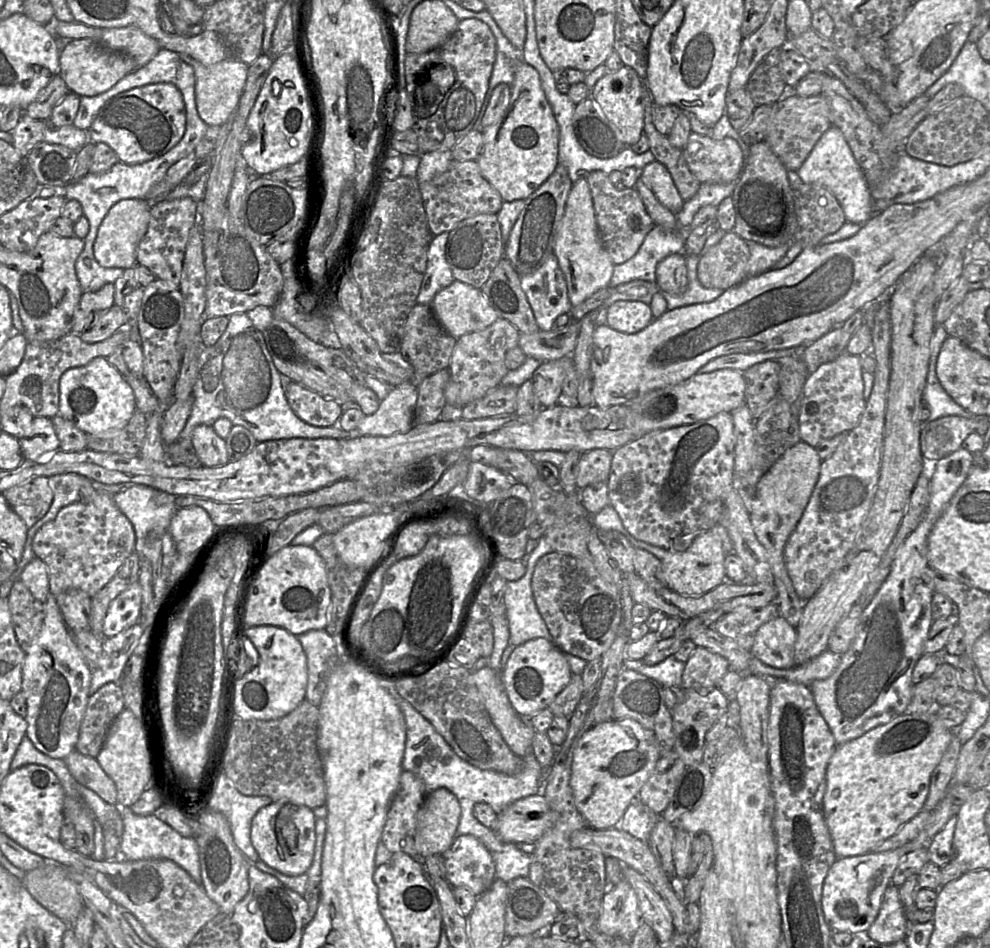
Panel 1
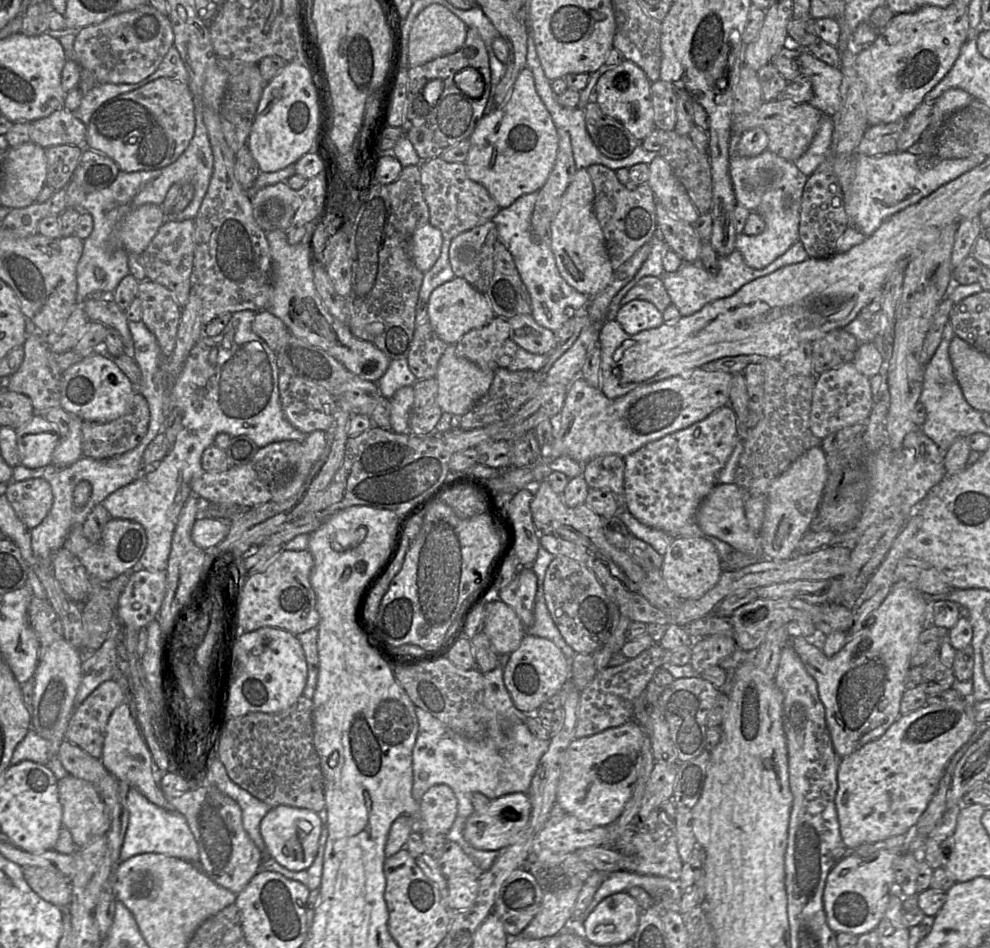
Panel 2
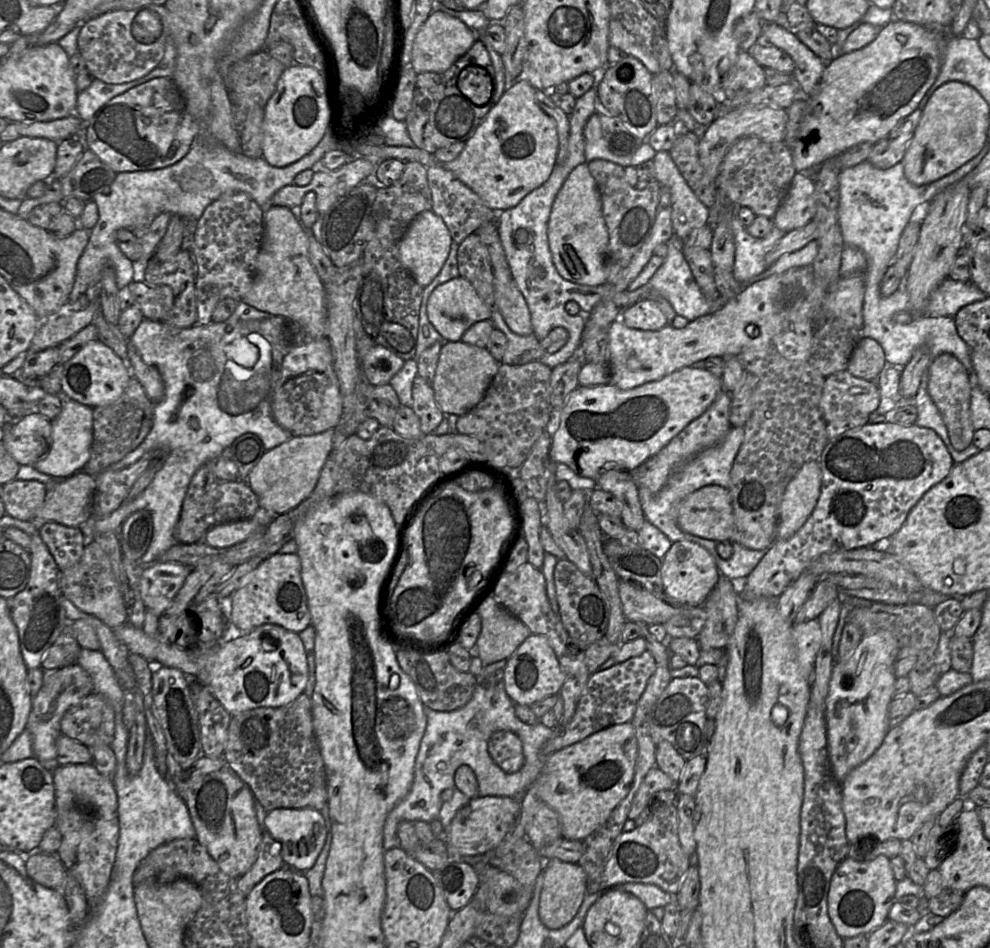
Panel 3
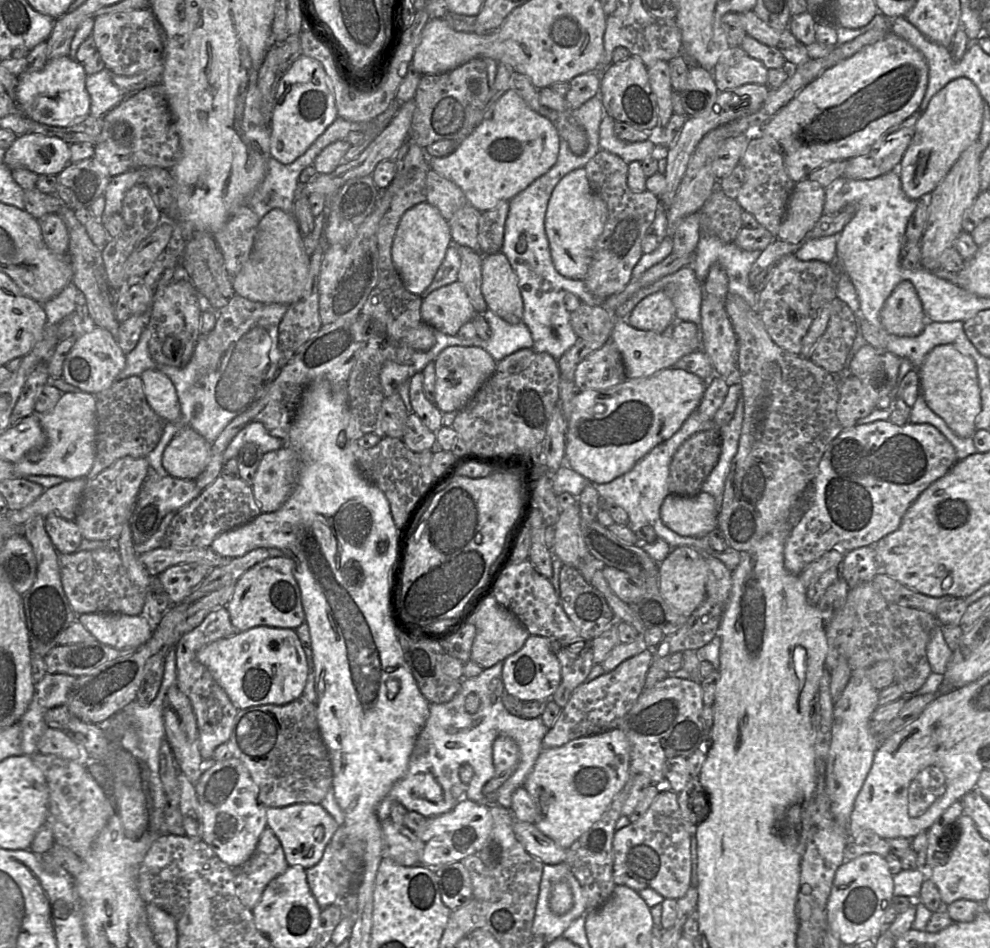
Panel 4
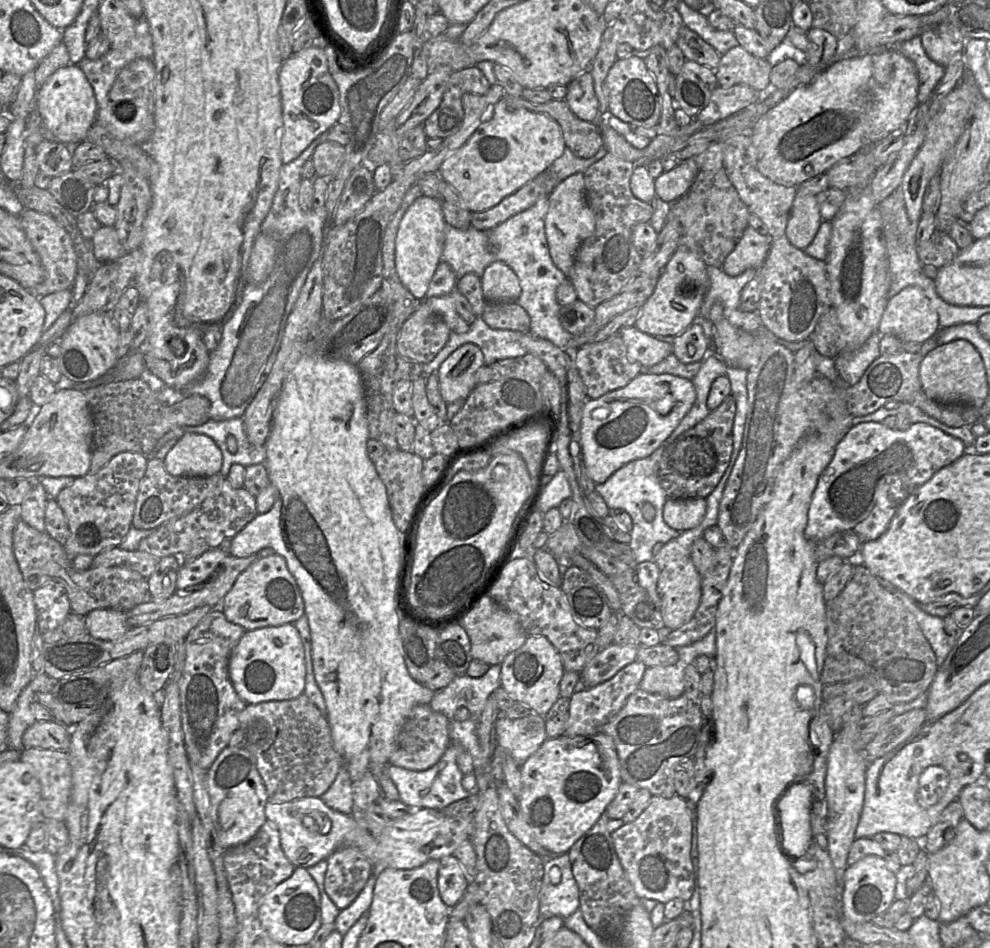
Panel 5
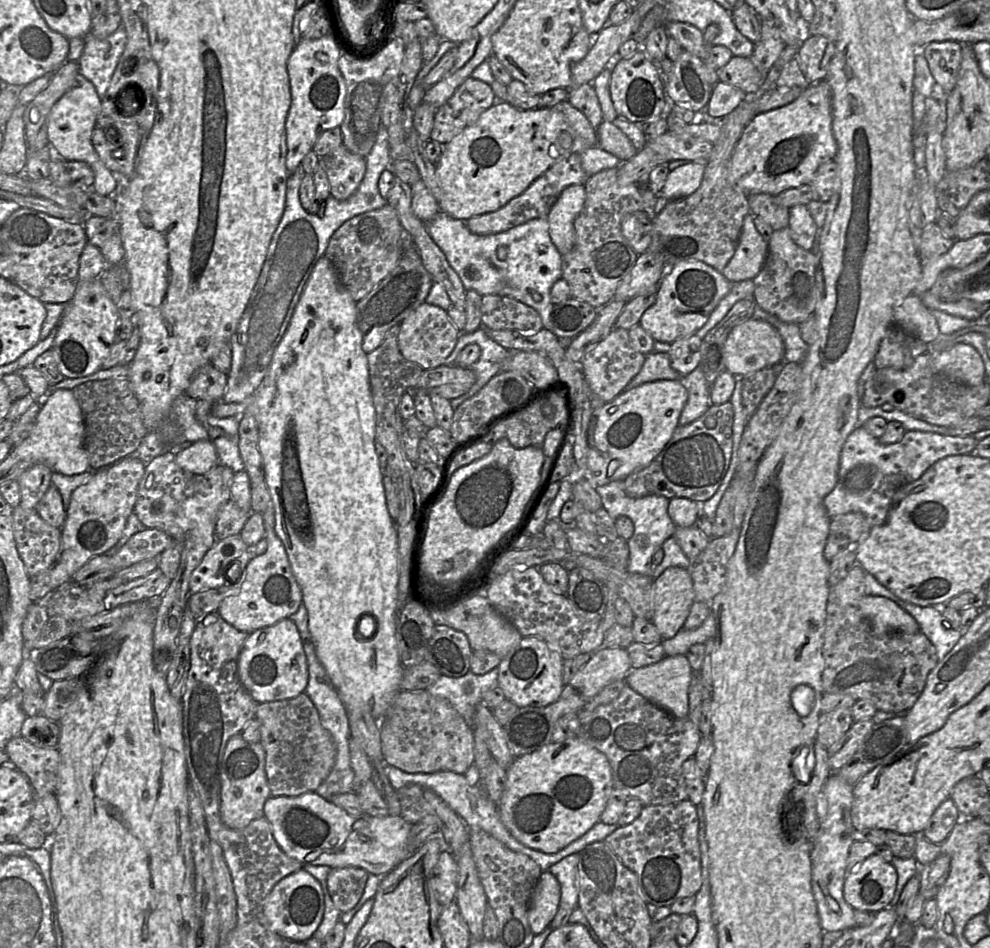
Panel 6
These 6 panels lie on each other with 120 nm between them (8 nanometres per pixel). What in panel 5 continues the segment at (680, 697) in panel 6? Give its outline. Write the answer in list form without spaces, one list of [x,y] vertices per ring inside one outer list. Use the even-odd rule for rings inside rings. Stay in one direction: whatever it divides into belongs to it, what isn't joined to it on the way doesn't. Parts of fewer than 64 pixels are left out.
[[[686,665],[646,667],[639,689],[666,698],[677,698],[685,692]]]

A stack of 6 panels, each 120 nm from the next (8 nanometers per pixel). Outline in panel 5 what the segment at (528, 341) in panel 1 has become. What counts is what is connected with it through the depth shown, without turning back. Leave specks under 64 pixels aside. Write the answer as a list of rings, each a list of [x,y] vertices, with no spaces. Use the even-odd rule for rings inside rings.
[[[501,261],[486,267],[481,276],[481,287],[488,302],[515,302],[521,295],[519,278]]]

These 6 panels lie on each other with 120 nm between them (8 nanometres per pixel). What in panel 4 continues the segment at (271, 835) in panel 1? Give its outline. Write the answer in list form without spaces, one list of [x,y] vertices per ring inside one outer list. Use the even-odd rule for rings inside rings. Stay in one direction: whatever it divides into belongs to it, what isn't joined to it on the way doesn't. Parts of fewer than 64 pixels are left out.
[[[315,803],[268,807],[266,818],[267,827],[274,832],[281,842],[288,865],[301,866],[304,869],[313,867],[321,860],[326,846],[339,828],[338,823],[322,805]]]

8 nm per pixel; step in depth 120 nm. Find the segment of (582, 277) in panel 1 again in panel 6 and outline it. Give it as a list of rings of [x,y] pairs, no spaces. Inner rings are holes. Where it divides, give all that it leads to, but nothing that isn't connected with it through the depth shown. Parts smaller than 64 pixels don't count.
[[[570,185],[561,192],[549,211],[550,238],[562,256],[575,244],[574,221],[584,207],[585,198],[584,185]]]

